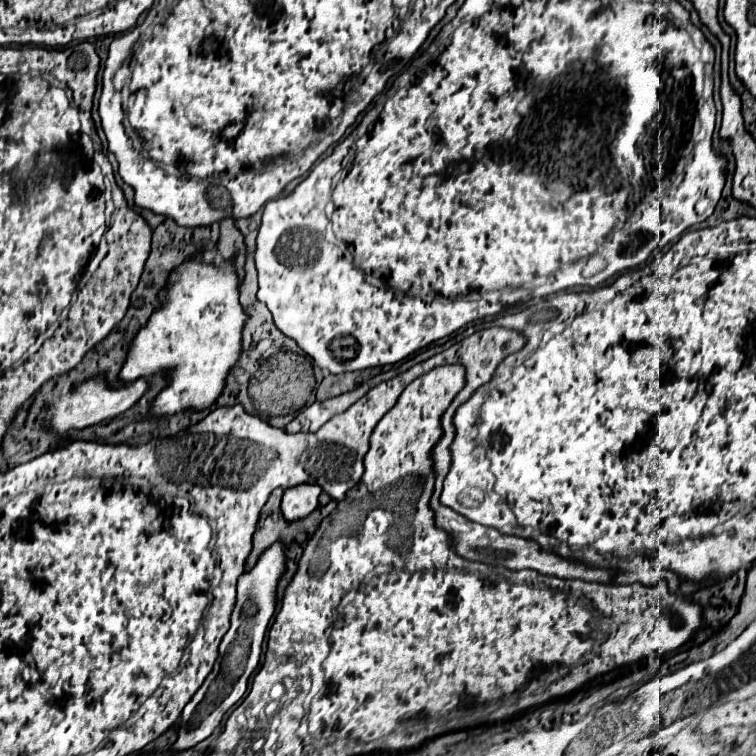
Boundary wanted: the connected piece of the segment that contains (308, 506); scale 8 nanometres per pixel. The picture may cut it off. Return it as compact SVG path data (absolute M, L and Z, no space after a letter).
M313 483L289 487L283 493L283 501L281 501L281 511L283 511L285 519L297 521L297 519L307 517L313 509L317 509L319 495L321 495L321 487L313 485Z

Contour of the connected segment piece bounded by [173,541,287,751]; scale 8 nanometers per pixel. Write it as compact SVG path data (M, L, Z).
M275 541L269 549L265 549L265 553L261 553L261 557L257 559L257 565L239 577L237 601L231 611L231 627L221 641L219 659L215 661L215 667L207 675L203 685L197 689L197 693L191 697L191 701L183 709L179 719L179 739L175 741L173 749L179 749L179 751L189 749L189 747L195 747L199 741L207 739L215 731L215 727L221 723L223 715L247 691L249 677L259 665L261 643L263 643L267 625L275 613L277 585L279 585L279 579L285 575L285 561L287 561L285 543Z

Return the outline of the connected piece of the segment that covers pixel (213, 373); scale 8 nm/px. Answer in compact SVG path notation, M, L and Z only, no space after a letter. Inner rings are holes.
M195 253L193 257L189 257L189 261L185 261L185 265L177 265L177 269L173 269L165 289L161 289L157 299L161 301L161 305L153 311L149 321L137 331L137 335L129 343L127 357L119 371L119 379L125 383L155 373L167 375L169 379L167 387L163 387L149 405L147 417L151 421L153 419L159 421L177 415L181 411L203 411L219 399L219 395L227 385L227 375L237 365L243 353L243 329L249 319L249 315L243 311L239 303L239 277L235 273L235 257L221 263L205 263L203 253ZM195 271L221 271L221 273L197 273L195 277L191 277L191 273Z

